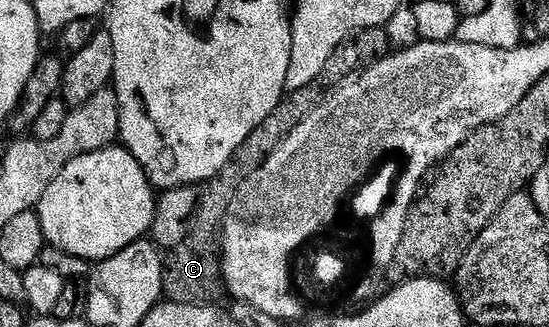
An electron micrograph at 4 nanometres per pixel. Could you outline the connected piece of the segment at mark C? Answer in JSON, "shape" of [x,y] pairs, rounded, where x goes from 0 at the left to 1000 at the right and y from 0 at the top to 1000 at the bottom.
{"shape":[[[703,83],[663,89],[645,113],[645,138],[630,144],[621,135],[610,150],[587,214],[583,260],[574,254],[554,272],[526,281],[508,309],[503,333],[495,333],[495,346],[488,346],[488,358],[481,358],[481,370],[474,370],[474,382],[457,407],[452,431],[444,431],[444,443],[437,443],[437,456],[430,456],[430,468],[415,492],[415,505],[408,505],[408,517],[401,517],[397,541],[373,563],[368,624],[361,630],[361,657],[348,682],[344,713],[339,716],[328,749],[308,758],[299,792],[295,887],[308,924],[383,933],[408,902],[404,694],[412,685],[412,654],[423,615],[430,615],[430,590],[437,590],[444,554],[452,554],[452,541],[459,541],[459,529],[466,529],[466,517],[474,517],[474,505],[481,505],[481,492],[488,492],[488,480],[495,480],[499,459],[523,425],[532,407],[532,394],[539,394],[539,382],[546,382],[546,370],[554,370],[574,339],[590,300],[590,281],[607,281],[665,217],[663,187],[667,180],[670,180],[670,205],[674,205],[712,165],[714,141],[710,144],[710,119],[703,101],[707,101]]]}

